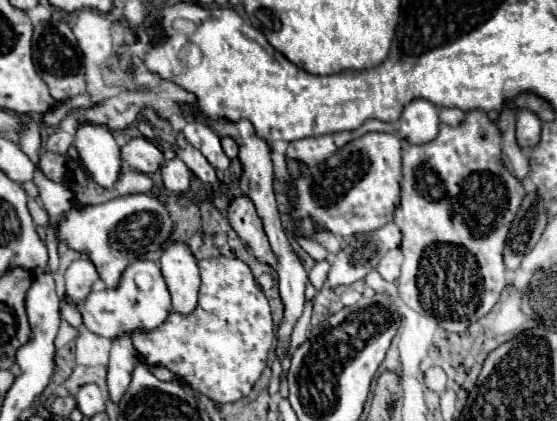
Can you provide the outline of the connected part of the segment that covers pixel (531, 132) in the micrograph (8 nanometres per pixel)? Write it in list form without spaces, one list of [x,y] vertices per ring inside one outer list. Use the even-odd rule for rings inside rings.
[[[521,109],[517,113],[517,143],[519,147],[535,147],[539,143],[541,135],[541,121],[535,117],[535,113],[527,113],[527,109]]]

